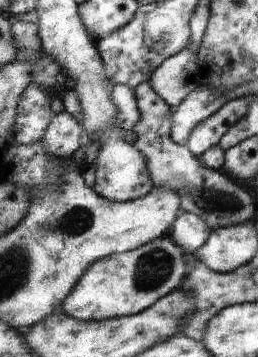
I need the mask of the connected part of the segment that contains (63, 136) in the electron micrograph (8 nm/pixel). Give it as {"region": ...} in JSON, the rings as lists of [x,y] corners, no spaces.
{"region":[[[67,111],[55,114],[48,130],[41,138],[48,150],[61,158],[71,158],[80,147],[84,128]]]}

